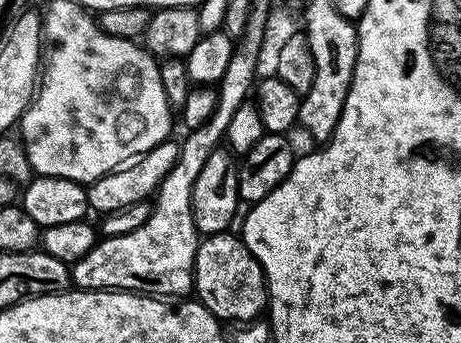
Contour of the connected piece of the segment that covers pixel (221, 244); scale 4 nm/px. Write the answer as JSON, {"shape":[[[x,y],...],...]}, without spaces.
{"shape":[[[231,231],[219,232],[213,236],[205,236],[201,239],[196,251],[196,271],[194,273],[194,292],[199,303],[210,310],[217,320],[227,322],[256,322],[265,315],[268,307],[268,283],[264,281],[264,271],[262,266],[250,254],[250,250],[244,245],[243,239],[239,235],[232,236]]]}

